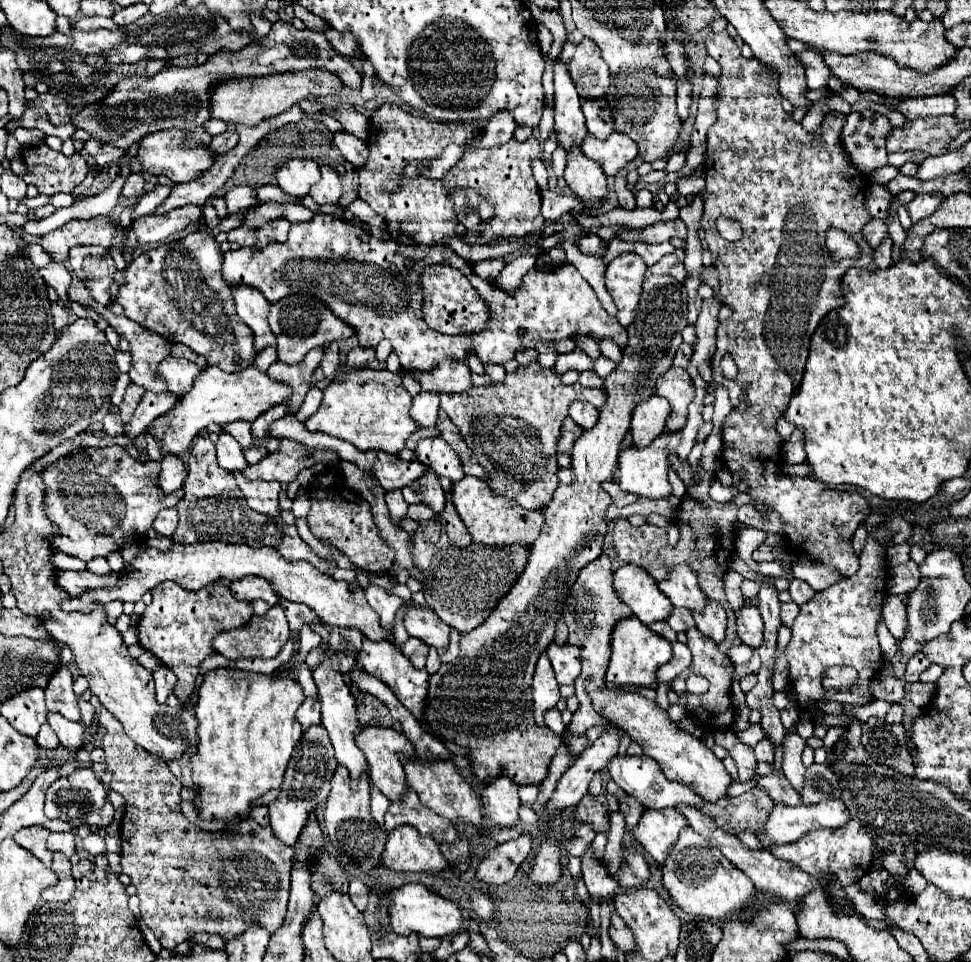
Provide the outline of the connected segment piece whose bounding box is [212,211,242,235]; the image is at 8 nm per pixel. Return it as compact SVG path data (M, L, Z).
M238 211L238 213L232 213L232 215L228 215L224 221L222 221L222 225L218 225L214 231L212 231L212 235L218 235L220 231L230 231L230 229L234 229L234 227L238 227L240 223L238 223L238 219L240 219L240 215L242 215L242 211Z

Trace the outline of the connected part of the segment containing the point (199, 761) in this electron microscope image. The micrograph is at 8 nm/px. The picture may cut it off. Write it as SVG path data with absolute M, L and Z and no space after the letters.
M216 669L206 673L196 705L198 739L200 739L198 753L192 755L190 763L192 763L192 779L196 791L196 799L192 803L198 809L198 817L204 821L222 823L222 829L210 831L212 835L222 835L222 837L236 835L236 827L244 819L250 819L250 813L258 805L258 801L268 791L278 789L282 785L294 745L302 737L302 727L296 721L294 713L304 699L306 697L298 681L290 675L270 677L262 673L244 673L232 669Z

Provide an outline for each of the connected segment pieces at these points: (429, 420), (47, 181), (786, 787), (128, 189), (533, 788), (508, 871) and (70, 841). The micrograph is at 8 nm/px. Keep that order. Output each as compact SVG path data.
M420 391L414 397L414 405L410 409L410 417L420 427L434 427L436 421L438 421L438 409L440 409L440 397L438 397L438 393Z
M46 143L24 147L20 155L28 165L24 181L36 185L42 195L54 195L60 191L72 193L88 173L82 155L66 157L62 151L50 149Z
M770 771L762 781L760 785L770 793L770 797L776 801L776 803L782 803L782 805L800 805L802 799L798 797L798 793L794 791L794 787L786 781L786 777L782 775L782 771Z
M130 173L130 177L122 187L120 199L138 199L142 195L144 195L144 177L138 173Z
M520 785L519 797L521 803L525 806L532 807L539 793L537 785Z
M520 835L514 841L498 845L496 849L488 851L482 857L478 865L478 877L490 885L508 883L518 871L520 863L530 855L530 851L532 851L530 835Z
M50 833L48 841L46 841L46 847L50 851L60 851L66 857L72 857L76 853L76 849L74 849L74 835L72 833Z

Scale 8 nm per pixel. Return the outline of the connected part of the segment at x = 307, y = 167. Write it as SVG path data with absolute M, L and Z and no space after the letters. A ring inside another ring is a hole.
M292 159L276 173L278 187L296 197L304 197L310 187L320 179L320 167L312 159Z

